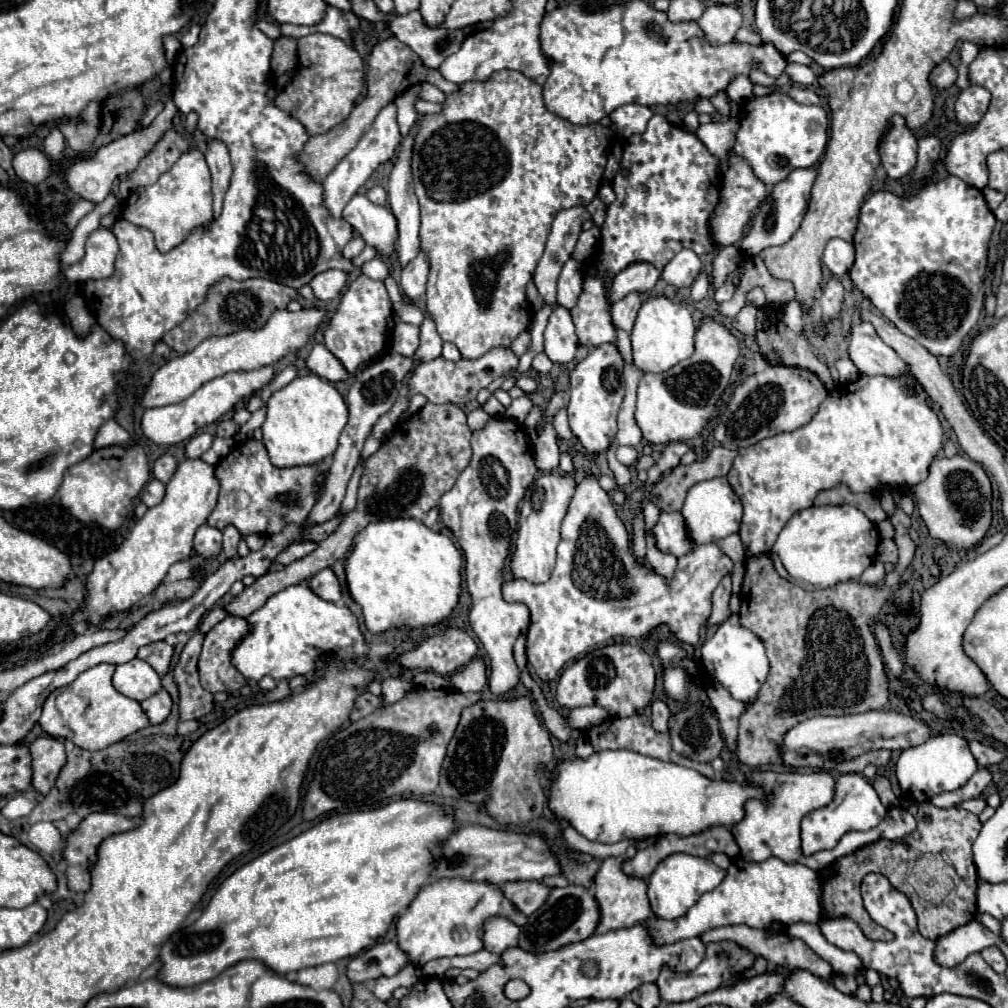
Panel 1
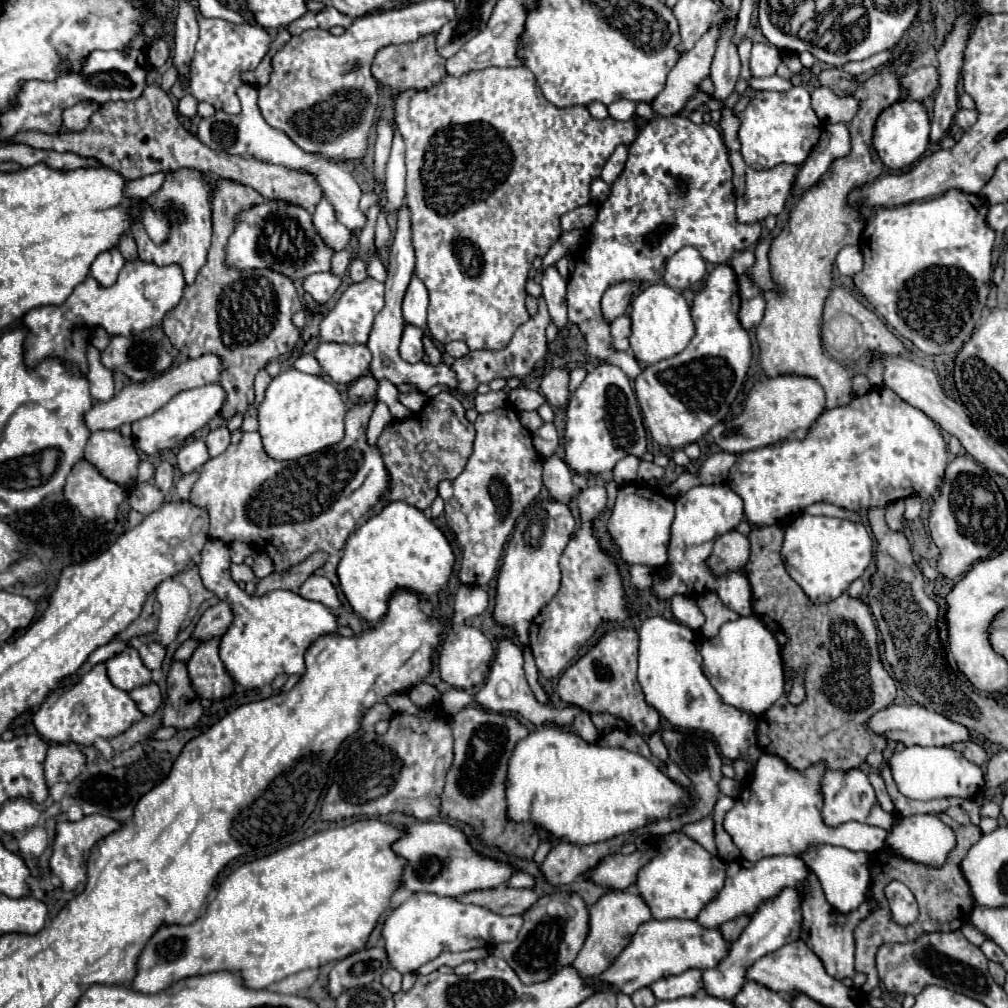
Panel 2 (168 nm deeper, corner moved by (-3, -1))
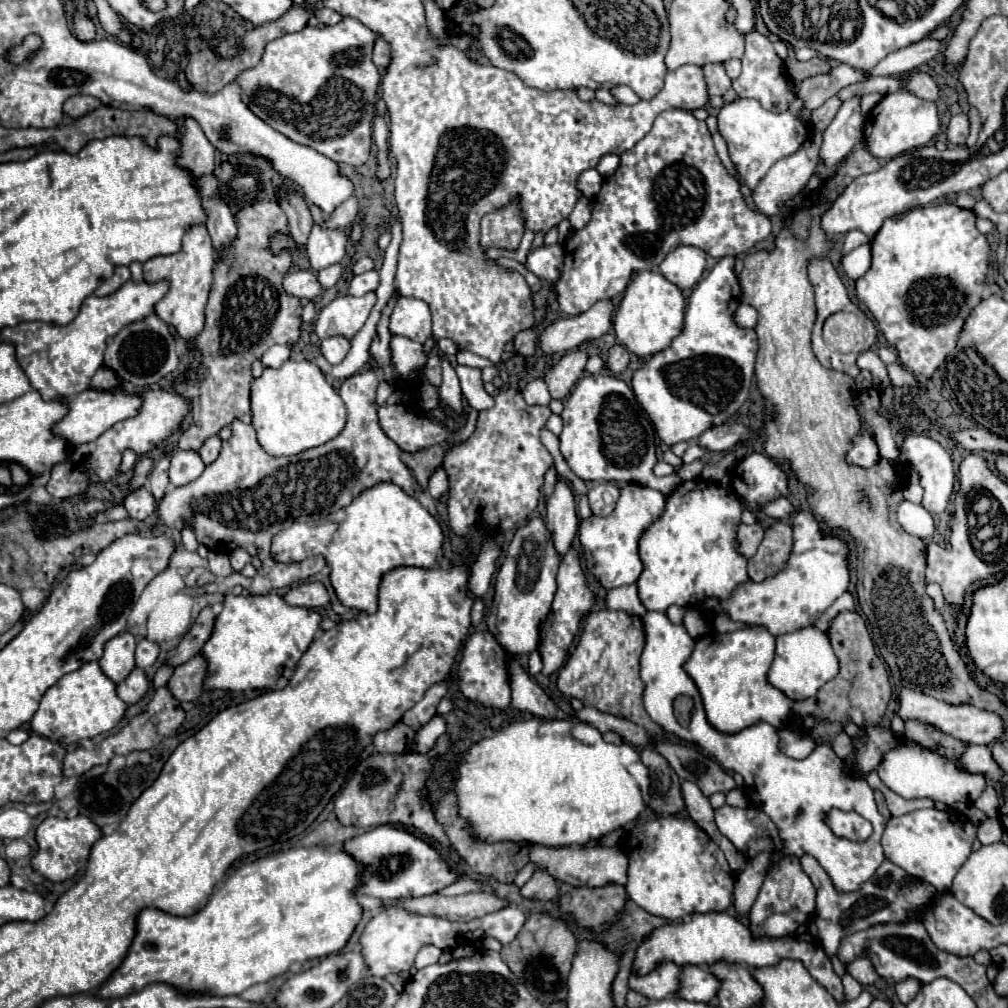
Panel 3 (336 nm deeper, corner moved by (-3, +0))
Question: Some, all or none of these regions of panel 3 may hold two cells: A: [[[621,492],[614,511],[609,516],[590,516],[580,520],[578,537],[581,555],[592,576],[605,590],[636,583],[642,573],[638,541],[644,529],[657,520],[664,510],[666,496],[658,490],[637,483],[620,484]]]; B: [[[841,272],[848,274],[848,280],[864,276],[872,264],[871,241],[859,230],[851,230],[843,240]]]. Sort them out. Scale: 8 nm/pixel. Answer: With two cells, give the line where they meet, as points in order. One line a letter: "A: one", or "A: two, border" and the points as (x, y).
A: one
B: two, border (870, 243), (862, 243), (841, 257)

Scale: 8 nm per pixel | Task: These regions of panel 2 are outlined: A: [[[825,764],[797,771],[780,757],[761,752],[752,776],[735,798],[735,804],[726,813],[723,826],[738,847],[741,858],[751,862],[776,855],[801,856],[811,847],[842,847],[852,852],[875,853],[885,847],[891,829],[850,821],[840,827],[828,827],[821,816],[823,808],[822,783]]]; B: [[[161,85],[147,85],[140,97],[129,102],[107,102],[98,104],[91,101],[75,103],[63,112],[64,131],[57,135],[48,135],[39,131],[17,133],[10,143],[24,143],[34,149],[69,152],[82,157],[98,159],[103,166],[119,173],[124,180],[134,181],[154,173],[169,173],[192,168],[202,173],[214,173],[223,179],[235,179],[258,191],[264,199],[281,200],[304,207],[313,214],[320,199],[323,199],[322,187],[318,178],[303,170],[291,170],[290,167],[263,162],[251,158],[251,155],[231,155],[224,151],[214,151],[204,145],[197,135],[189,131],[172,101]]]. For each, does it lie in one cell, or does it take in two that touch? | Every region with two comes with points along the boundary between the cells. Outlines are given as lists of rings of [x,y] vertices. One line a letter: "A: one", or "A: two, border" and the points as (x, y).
A: one
B: two, border (100, 104), (91, 115), (88, 124), (82, 130), (64, 131)

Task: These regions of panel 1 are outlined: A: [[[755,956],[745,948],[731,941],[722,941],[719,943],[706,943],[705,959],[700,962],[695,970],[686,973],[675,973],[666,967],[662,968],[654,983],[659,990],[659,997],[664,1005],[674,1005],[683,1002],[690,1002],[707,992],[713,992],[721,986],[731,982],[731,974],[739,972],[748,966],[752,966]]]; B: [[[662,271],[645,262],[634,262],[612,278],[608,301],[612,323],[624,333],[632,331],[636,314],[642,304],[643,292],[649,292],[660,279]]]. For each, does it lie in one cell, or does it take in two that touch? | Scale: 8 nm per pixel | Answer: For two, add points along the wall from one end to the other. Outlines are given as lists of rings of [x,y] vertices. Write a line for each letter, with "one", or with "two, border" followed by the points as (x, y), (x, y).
A: one
B: two, border (640, 295), (637, 292), (629, 293), (610, 305)

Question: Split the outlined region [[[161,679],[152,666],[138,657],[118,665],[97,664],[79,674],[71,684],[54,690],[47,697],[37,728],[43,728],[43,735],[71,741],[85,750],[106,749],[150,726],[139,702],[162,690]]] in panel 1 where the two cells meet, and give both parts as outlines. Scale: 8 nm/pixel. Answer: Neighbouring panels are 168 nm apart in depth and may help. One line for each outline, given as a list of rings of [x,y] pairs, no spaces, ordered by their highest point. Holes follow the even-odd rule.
[[[135,657],[129,662],[116,665],[112,684],[120,694],[141,702],[162,690],[161,679],[152,666]]]
[[[109,663],[97,664],[79,674],[71,684],[54,690],[43,703],[37,723],[37,728],[43,728],[41,734],[71,741],[85,750],[97,751],[122,742],[127,736],[131,738],[142,728],[150,726],[139,702],[115,690],[112,684],[115,668],[116,665]]]

